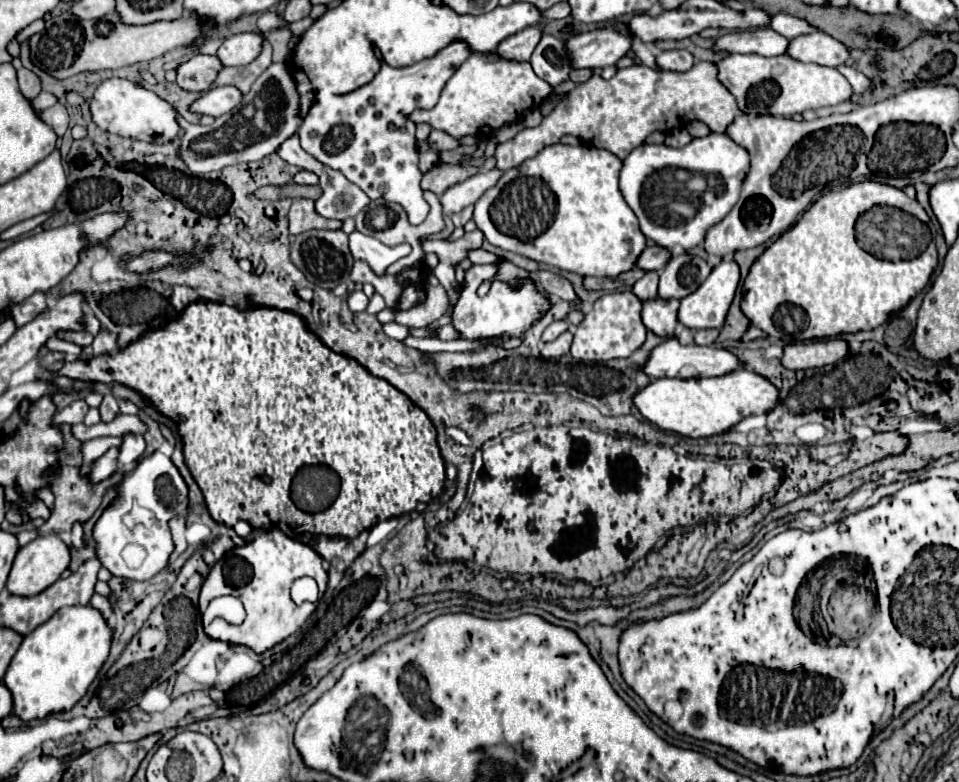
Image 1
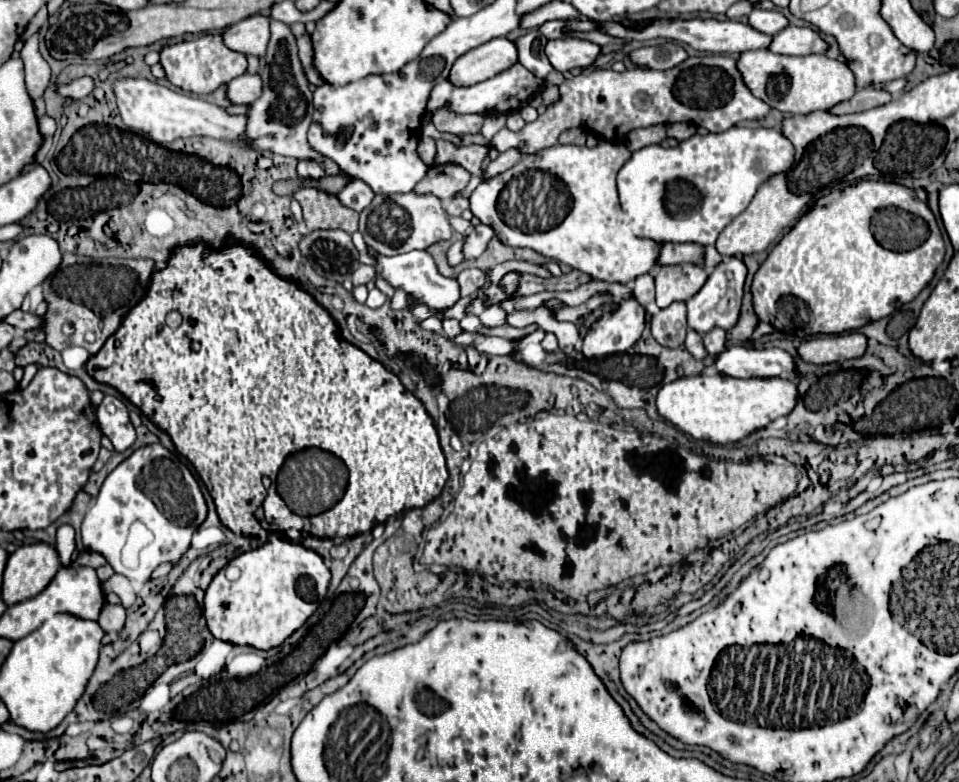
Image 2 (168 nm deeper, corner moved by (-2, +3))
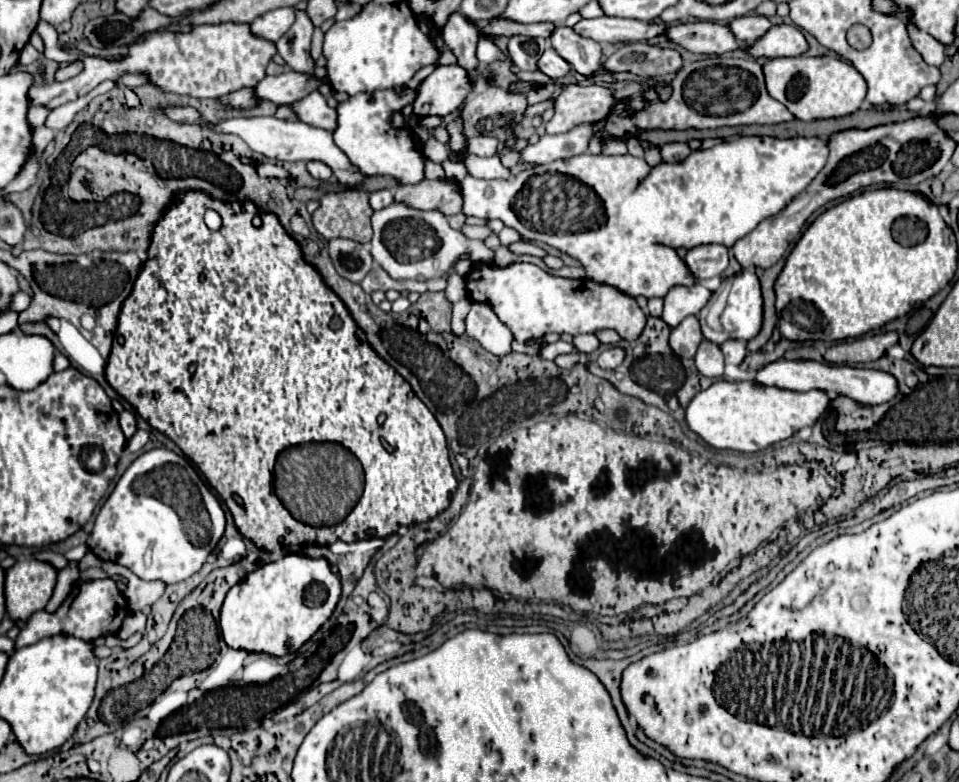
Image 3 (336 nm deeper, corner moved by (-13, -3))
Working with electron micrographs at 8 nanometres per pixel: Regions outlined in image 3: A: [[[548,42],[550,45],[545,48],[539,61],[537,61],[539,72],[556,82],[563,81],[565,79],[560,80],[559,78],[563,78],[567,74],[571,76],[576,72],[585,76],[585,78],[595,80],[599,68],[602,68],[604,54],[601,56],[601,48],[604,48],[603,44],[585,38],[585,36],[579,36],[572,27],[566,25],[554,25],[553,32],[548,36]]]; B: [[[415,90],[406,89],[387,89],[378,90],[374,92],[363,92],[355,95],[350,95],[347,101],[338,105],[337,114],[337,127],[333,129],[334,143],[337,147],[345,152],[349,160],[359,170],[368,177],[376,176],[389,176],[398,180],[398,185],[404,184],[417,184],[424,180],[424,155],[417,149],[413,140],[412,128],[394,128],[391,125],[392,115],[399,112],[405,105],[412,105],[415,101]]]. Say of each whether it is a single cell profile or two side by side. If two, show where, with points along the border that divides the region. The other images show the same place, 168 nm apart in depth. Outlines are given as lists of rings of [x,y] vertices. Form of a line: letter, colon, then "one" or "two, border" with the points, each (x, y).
A: two, border (551, 45), (563, 59), (573, 72)
B: one

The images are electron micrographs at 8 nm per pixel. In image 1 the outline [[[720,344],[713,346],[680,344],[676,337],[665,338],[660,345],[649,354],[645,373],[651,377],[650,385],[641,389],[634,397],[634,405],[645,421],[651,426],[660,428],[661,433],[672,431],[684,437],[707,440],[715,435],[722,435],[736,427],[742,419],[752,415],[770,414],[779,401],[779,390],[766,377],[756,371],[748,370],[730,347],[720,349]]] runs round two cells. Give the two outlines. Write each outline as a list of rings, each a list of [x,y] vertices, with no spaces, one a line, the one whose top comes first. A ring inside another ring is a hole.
[[[676,337],[665,338],[660,345],[654,348],[649,354],[645,366],[645,373],[651,380],[661,378],[708,378],[721,377],[728,373],[735,372],[736,369],[745,368],[745,364],[741,361],[734,352],[731,352],[730,347],[720,349],[720,344],[713,346],[700,345],[685,345],[680,344]]]
[[[739,368],[721,377],[651,380],[650,385],[636,393],[633,400],[645,421],[660,428],[662,434],[672,431],[692,439],[705,437],[704,440],[730,431],[745,417],[770,414],[778,401],[778,388],[748,368]]]

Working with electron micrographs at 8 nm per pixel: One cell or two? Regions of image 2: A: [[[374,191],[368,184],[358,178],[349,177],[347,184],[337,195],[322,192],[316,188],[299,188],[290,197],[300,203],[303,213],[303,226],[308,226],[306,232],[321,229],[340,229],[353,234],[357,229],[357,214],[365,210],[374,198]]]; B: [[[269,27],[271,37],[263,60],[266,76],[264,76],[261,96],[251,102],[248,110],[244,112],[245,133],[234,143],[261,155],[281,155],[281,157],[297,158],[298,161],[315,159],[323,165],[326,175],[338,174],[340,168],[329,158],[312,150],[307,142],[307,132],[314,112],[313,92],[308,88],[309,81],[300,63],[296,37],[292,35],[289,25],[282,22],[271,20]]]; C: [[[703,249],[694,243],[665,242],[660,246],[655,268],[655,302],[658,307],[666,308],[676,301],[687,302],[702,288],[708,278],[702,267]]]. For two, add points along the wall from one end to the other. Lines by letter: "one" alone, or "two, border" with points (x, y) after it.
A: two, border (337, 195), (337, 199), (345, 207), (350, 207), (356, 215)
B: one
C: two, border (701, 263), (686, 261), (657, 266)

